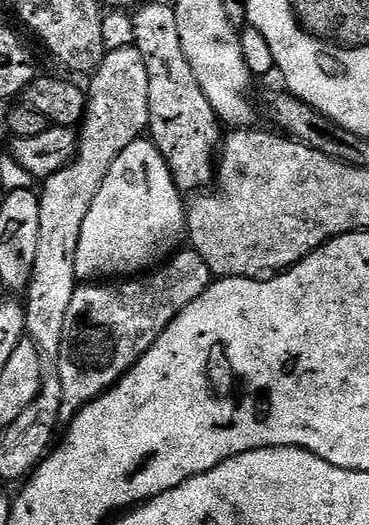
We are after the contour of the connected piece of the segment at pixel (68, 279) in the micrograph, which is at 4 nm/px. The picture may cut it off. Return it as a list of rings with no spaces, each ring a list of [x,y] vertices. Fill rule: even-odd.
[[[135,45],[132,47],[124,47],[123,49],[115,49],[114,51],[106,51],[103,61],[97,66],[96,71],[92,72],[90,79],[93,80],[87,83],[85,116],[81,118],[79,130],[77,131],[77,152],[73,154],[73,159],[67,166],[59,169],[55,173],[51,173],[39,187],[39,245],[35,252],[33,277],[27,283],[29,296],[24,296],[23,302],[25,305],[25,330],[28,338],[36,345],[42,356],[49,361],[56,360],[57,350],[61,344],[61,334],[63,333],[63,317],[67,313],[68,306],[71,305],[71,297],[77,292],[79,286],[79,280],[75,273],[75,253],[79,249],[79,233],[83,233],[83,221],[87,217],[87,212],[91,209],[91,201],[95,201],[95,193],[99,193],[99,185],[103,185],[103,177],[107,177],[107,169],[111,169],[111,165],[115,165],[115,157],[119,157],[119,153],[123,153],[123,149],[127,149],[127,145],[131,145],[136,139],[142,138],[149,130],[151,81],[147,77],[147,64],[143,61],[143,53],[139,53],[139,49]]]

